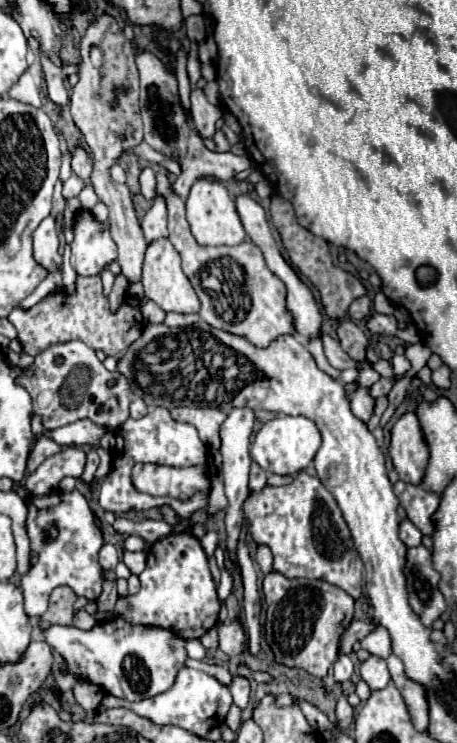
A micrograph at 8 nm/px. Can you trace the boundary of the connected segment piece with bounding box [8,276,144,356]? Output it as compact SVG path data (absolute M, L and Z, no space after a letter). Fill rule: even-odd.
M76 276L74 294L48 294L44 300L28 310L22 306L14 308L8 320L18 330L18 340L24 352L30 356L38 356L44 348L70 340L80 340L92 350L102 350L106 356L118 356L140 336L144 322L140 306L134 302L122 302L116 312L110 310L100 276Z

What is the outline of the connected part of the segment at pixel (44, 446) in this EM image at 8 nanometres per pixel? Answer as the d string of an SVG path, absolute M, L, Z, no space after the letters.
M44 432L44 434L38 438L38 442L36 442L36 446L34 446L34 450L32 450L30 458L28 458L28 472L34 472L48 456L52 456L52 454L56 454L56 452L60 452L60 450L62 450L62 446L56 444L52 438L48 438L46 432Z

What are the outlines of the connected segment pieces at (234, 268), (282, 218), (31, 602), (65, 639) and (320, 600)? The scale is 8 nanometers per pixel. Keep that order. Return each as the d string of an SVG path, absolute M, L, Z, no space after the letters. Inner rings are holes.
M156 172L156 192L166 198L168 240L178 250L182 270L200 298L200 318L214 328L248 338L258 348L266 348L280 334L294 334L292 316L284 306L286 288L268 270L260 248L256 248L252 242L242 242L238 246L200 246L186 222L184 200L174 194L164 172Z
M272 196L272 206L270 206L270 214L272 214L272 222L276 226L276 230L280 232L282 236L282 242L284 242L284 248L292 260L292 264L304 274L308 276L308 280L318 288L320 292L320 298L322 298L322 306L326 310L326 314L330 318L340 318L344 316L344 312L348 310L348 306L366 294L366 288L362 286L362 282L352 276L350 272L342 270L342 268L334 268L332 264L332 256L330 256L330 250L328 250L328 242L314 236L312 232L308 232L306 228L302 228L296 220L296 214L294 214L294 208L288 200L284 200L282 196Z
M18 486L16 492L28 504L28 536L32 550L38 550L38 562L32 570L22 576L22 594L24 610L30 618L40 618L48 608L48 596L56 586L70 586L78 596L96 600L102 590L102 568L98 564L98 550L102 548L102 532L94 524L94 514L86 498L78 492L52 492L46 496L30 496L24 486ZM50 526L56 526L58 536L48 538Z
M120 616L104 620L90 630L52 624L40 630L40 634L66 660L68 672L84 680L88 678L108 694L130 702L138 702L142 698L150 698L170 690L178 670L188 658L184 638L158 626L128 624Z
M280 572L264 576L266 642L276 662L324 678L338 658L338 642L354 616L354 598L324 580L290 580Z

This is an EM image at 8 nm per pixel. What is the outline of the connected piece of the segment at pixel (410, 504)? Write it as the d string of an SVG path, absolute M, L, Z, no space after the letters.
M396 482L394 492L404 506L408 518L418 526L422 534L432 534L434 524L432 524L432 514L438 510L440 496L432 492L424 492L420 486L412 486L406 482Z

